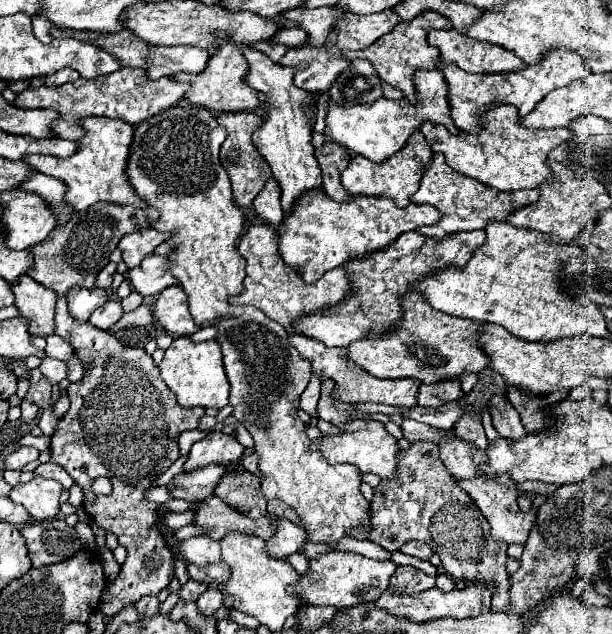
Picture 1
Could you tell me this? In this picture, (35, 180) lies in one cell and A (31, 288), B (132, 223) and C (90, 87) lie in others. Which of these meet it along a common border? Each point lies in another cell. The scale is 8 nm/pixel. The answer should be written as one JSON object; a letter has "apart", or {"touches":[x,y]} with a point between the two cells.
{"A":"apart","B":{"touches":[67,221]},"C":"apart"}

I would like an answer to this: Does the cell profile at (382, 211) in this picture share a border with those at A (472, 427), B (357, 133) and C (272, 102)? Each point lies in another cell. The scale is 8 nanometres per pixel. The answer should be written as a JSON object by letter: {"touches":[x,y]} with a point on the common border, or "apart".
{"A":"apart","B":"apart","C":{"touches":[300,195]}}

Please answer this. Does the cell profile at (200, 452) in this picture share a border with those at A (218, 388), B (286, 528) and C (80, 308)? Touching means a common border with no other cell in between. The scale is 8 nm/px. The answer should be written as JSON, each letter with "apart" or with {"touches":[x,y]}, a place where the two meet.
{"A":"apart","B":"apart","C":"apart"}

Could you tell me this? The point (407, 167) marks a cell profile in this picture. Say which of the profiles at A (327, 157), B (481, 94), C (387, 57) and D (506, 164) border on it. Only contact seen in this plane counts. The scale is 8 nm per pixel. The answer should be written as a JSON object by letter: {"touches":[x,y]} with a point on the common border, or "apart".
{"A":{"touches":[340,178]},"B":"apart","C":"apart","D":{"touches":[426,140]}}

